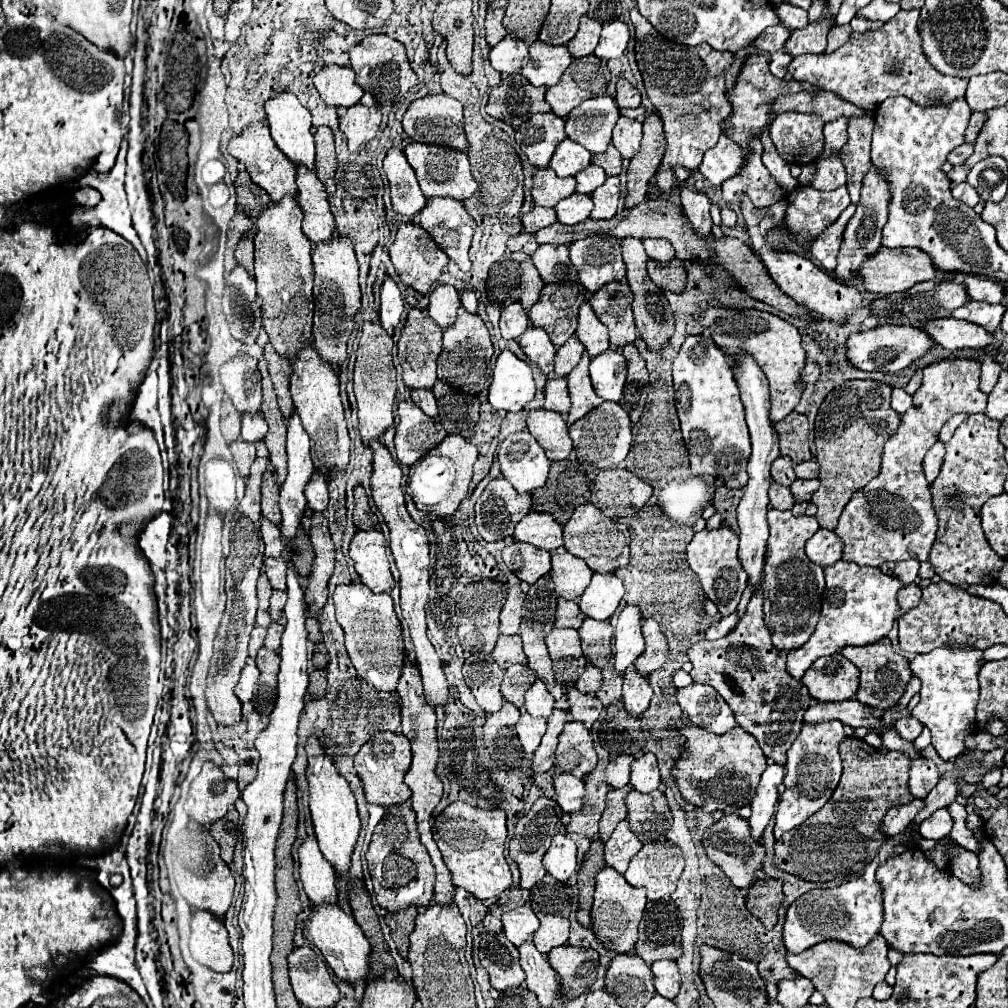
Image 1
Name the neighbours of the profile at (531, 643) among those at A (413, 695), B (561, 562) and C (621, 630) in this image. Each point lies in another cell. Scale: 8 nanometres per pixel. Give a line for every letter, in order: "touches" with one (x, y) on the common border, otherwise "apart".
A: apart
B: touches (552, 585)
C: apart

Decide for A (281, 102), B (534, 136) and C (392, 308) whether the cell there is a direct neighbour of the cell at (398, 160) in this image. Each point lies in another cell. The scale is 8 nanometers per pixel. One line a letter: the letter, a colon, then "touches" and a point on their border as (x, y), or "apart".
A: apart
B: apart
C: apart

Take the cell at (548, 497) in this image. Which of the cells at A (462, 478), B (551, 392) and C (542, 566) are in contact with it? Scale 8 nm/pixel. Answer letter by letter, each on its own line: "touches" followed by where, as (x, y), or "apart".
A: apart
B: apart
C: apart

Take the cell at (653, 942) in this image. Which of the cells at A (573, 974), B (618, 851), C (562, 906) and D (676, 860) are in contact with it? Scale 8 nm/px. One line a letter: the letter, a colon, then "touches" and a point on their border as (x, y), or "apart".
A: apart
B: apart
C: apart
D: touches (658, 900)

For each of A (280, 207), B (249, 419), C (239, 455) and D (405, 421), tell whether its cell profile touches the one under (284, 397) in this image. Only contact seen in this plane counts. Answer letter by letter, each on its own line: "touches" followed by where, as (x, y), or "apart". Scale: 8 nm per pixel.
A: touches (279, 352)
B: apart
C: apart
D: apart

